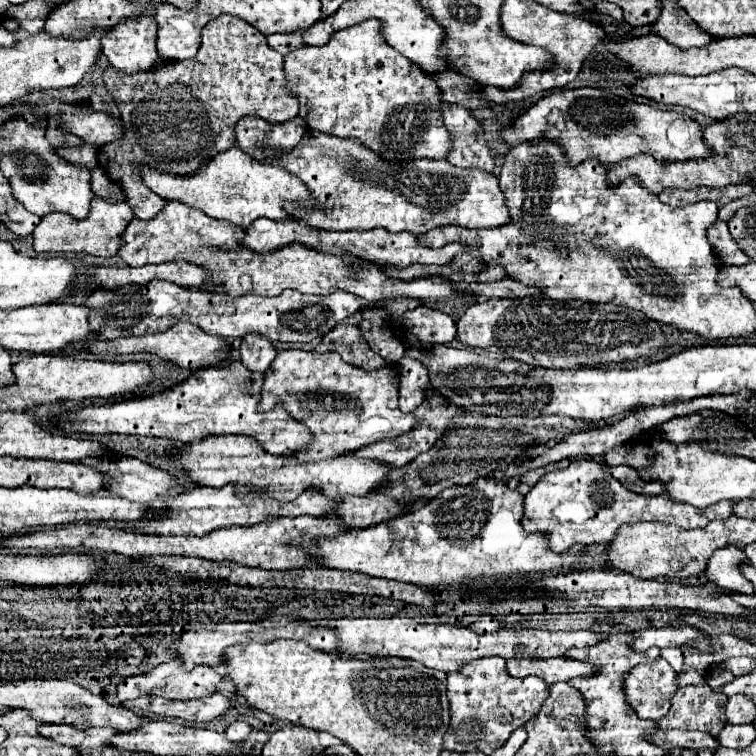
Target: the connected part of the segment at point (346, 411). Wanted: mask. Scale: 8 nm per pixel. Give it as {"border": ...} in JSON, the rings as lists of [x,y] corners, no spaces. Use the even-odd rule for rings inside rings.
{"border":[[[282,349],[272,361],[270,369],[266,371],[260,407],[264,411],[264,409],[274,407],[276,403],[284,403],[286,411],[290,411],[290,415],[294,415],[296,419],[302,419],[314,435],[314,441],[310,443],[310,447],[294,453],[300,459],[320,461],[320,459],[348,455],[348,453],[358,451],[364,445],[370,445],[382,439],[394,439],[398,435],[406,435],[418,425],[418,419],[414,413],[402,413],[398,407],[396,369],[392,365],[380,367],[374,371],[364,371],[362,367],[346,363],[334,351],[318,355],[314,351],[304,351],[304,349]]]}

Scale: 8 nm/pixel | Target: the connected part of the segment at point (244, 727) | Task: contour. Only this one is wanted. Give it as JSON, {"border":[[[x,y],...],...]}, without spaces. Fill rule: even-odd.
{"border":[[[234,721],[228,729],[226,729],[226,737],[230,739],[230,741],[236,741],[236,743],[240,743],[240,741],[244,741],[246,739],[246,735],[250,733],[250,725],[248,723],[244,723],[244,721]]]}

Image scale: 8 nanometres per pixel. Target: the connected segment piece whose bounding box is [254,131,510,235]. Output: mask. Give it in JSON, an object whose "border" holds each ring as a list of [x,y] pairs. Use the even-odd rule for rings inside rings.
{"border":[[[306,131],[302,143],[286,155],[262,155],[262,151],[258,151],[254,157],[282,165],[306,183],[318,205],[314,209],[296,209],[296,219],[318,229],[370,231],[382,227],[390,233],[410,231],[424,235],[444,225],[496,229],[510,223],[510,211],[498,187],[498,177],[482,169],[460,169],[448,161],[432,159],[386,163],[356,141],[320,131]]]}

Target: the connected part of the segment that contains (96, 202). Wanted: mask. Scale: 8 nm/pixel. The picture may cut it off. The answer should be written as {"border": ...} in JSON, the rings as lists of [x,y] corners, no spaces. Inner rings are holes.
{"border":[[[102,197],[92,199],[92,207],[86,219],[78,221],[70,215],[62,213],[50,213],[42,217],[38,227],[34,229],[34,251],[44,253],[68,253],[68,251],[86,251],[90,255],[114,255],[122,245],[122,233],[128,227],[130,219],[134,219],[134,213],[126,201],[108,201]]]}

